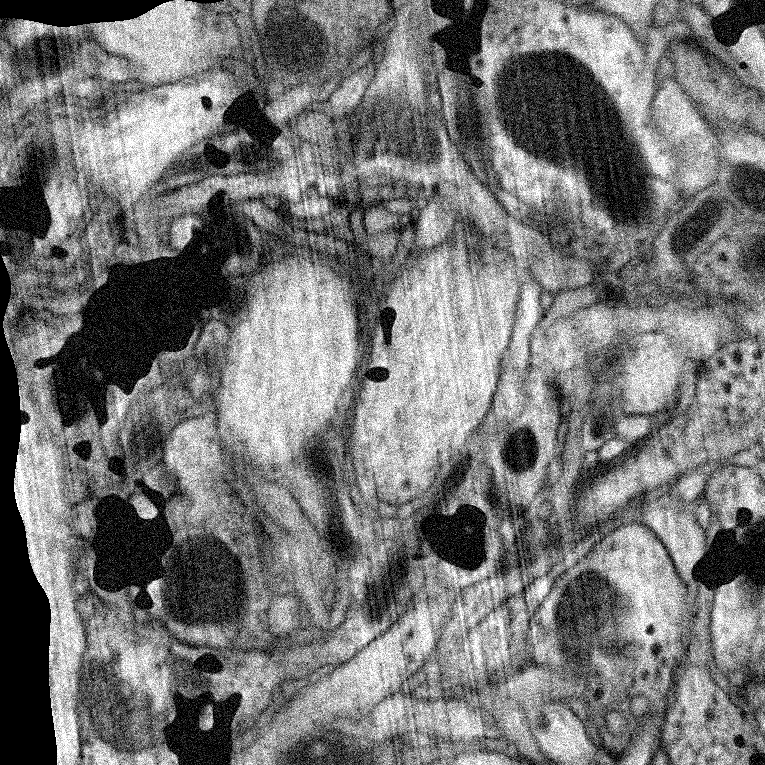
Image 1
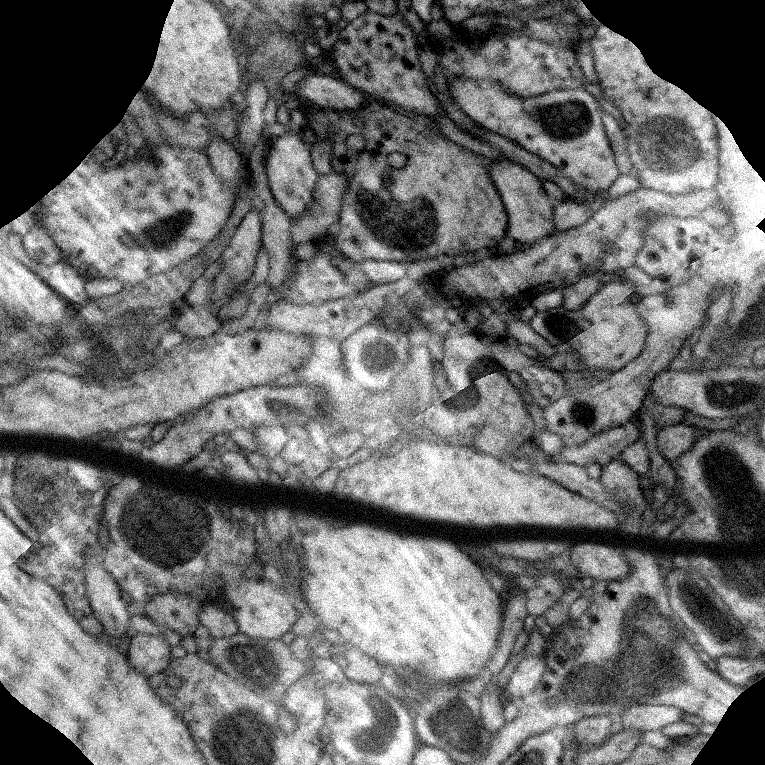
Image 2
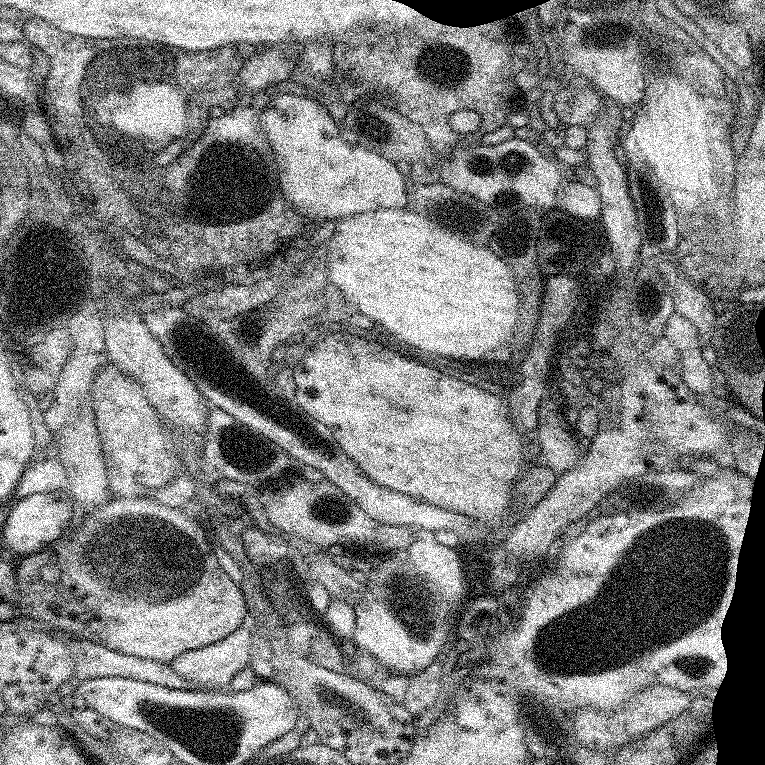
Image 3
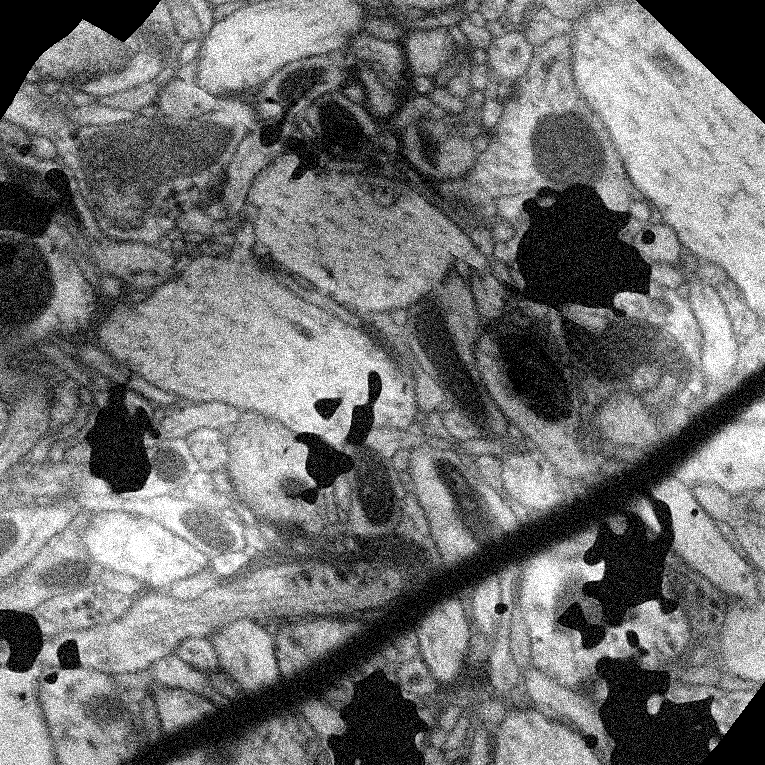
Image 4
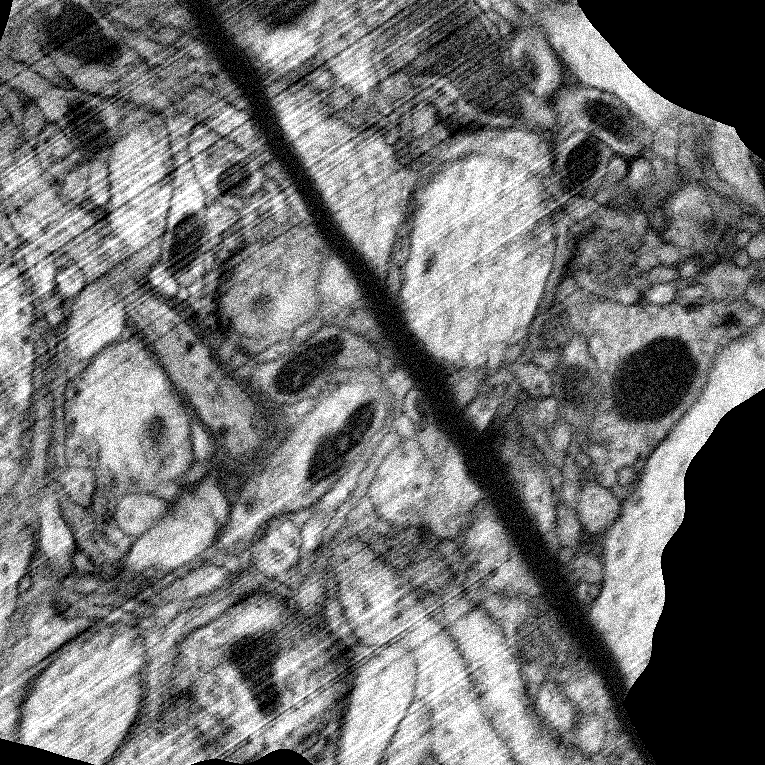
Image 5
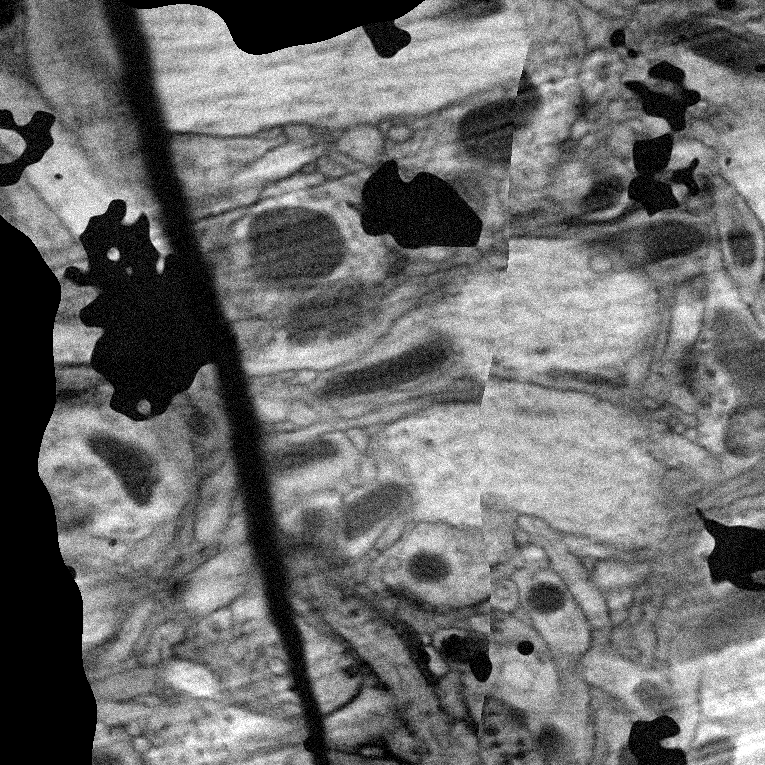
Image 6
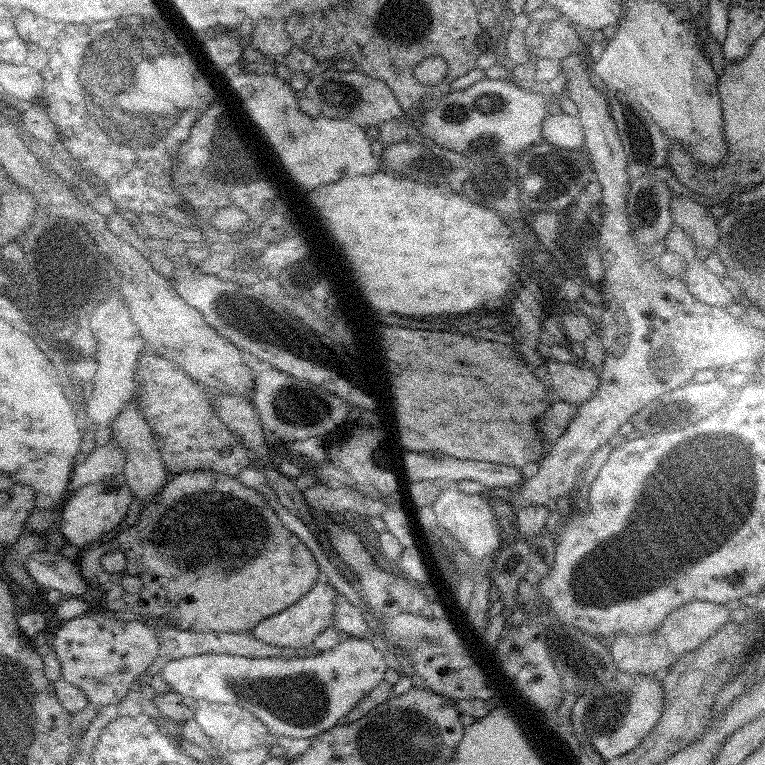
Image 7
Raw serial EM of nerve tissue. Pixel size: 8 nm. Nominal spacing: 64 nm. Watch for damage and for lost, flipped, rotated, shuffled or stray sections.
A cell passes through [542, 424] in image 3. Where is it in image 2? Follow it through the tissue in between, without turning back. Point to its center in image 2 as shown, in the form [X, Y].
[592, 558]

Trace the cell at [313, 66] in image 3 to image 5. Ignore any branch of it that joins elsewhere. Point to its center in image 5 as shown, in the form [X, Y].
[598, 507]

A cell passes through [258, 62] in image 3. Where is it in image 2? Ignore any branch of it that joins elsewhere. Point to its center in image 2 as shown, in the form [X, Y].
[106, 597]

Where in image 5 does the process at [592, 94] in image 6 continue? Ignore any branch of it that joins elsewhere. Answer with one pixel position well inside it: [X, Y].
[724, 280]

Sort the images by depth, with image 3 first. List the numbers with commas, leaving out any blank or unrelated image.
3, 7, 1, 2, 6, 4, 5

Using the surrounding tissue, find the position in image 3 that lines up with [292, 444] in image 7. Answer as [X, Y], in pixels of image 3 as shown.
[234, 484]

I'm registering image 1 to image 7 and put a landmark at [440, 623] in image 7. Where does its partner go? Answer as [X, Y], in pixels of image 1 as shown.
[692, 410]

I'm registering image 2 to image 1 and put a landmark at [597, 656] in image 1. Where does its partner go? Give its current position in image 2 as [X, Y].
[372, 184]

